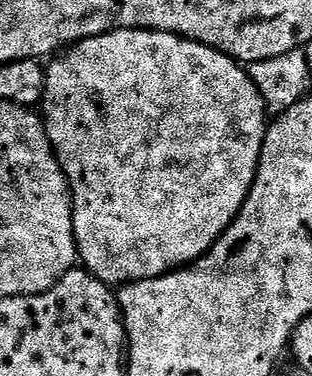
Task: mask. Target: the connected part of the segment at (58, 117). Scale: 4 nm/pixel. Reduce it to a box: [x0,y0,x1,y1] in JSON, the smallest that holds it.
[40,30,268,284]

